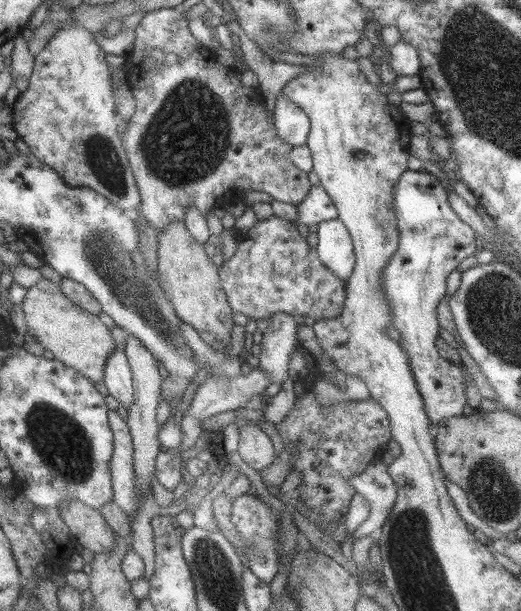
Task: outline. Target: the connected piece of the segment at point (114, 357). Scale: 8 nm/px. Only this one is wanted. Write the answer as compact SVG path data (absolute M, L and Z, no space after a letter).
M113 349L106 360L104 368L103 384L107 386L107 392L115 397L121 404L130 407L134 399L132 384L132 370L125 351Z

